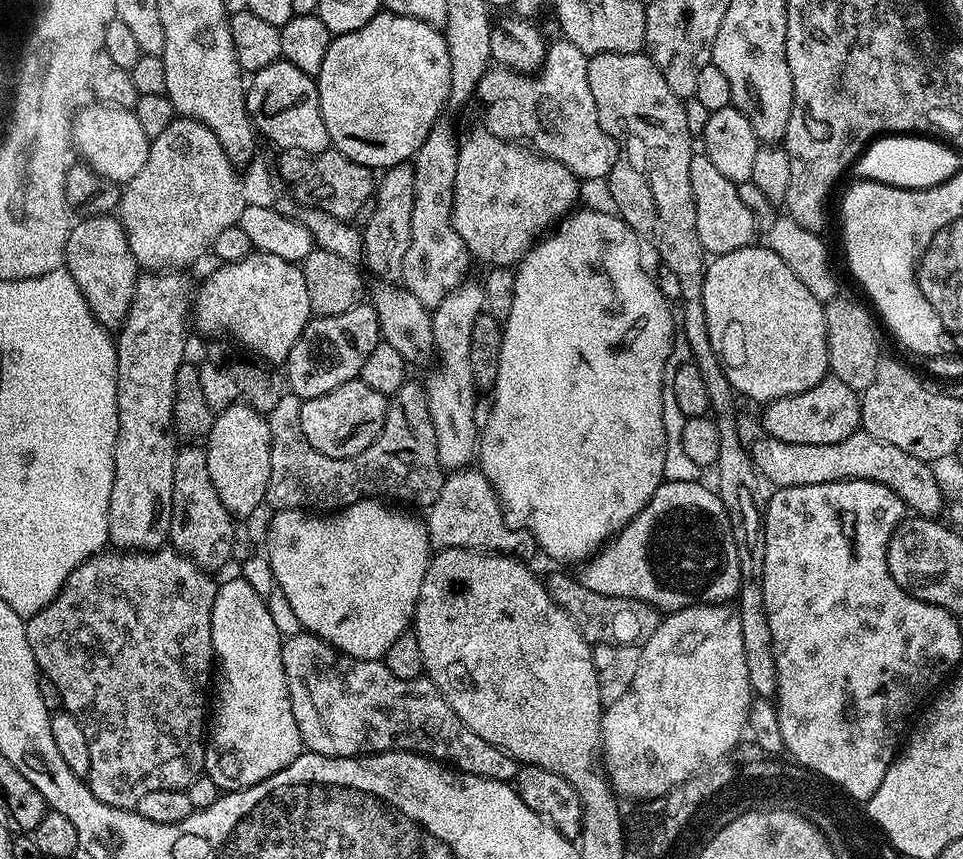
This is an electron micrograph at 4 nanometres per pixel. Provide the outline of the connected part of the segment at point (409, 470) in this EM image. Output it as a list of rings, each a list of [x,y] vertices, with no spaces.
[[[406,382],[399,390],[397,390],[388,400],[388,409],[386,410],[386,418],[382,430],[378,434],[378,438],[374,438],[374,442],[370,446],[366,446],[366,450],[362,450],[356,456],[350,458],[330,458],[326,454],[322,454],[318,450],[314,450],[314,446],[310,446],[310,442],[306,442],[306,434],[302,434],[302,414],[300,413],[301,399],[299,396],[285,394],[278,402],[278,406],[274,406],[274,410],[266,413],[266,419],[270,426],[270,434],[272,435],[272,449],[270,450],[270,482],[268,489],[264,495],[267,507],[272,507],[272,510],[283,510],[285,508],[294,508],[297,510],[315,510],[317,513],[324,514],[329,510],[339,510],[348,508],[352,504],[357,504],[359,500],[365,498],[375,498],[381,502],[395,502],[400,506],[408,506],[404,504],[413,504],[416,508],[427,510],[431,508],[432,503],[438,498],[438,494],[442,490],[446,479],[445,469],[440,467],[440,459],[438,458],[438,442],[434,438],[434,424],[430,422],[430,410],[426,402],[426,394],[424,393],[423,383]]]

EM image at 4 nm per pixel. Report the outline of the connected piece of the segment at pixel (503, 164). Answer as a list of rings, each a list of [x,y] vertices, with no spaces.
[[[481,134],[461,143],[458,154],[458,174],[454,174],[452,191],[452,225],[473,257],[485,260],[488,266],[512,266],[532,247],[541,234],[577,207],[581,181],[558,161],[529,150],[516,142]]]

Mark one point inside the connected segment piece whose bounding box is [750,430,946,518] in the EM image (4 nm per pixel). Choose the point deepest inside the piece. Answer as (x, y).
(861, 457)

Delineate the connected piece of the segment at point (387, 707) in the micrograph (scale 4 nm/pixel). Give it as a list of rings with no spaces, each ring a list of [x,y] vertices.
[[[303,630],[297,636],[287,637],[283,641],[282,666],[286,670],[286,678],[288,679],[290,702],[294,710],[294,722],[298,722],[300,736],[304,740],[305,749],[309,752],[317,752],[323,756],[367,756],[378,752],[416,752],[420,756],[429,756],[431,760],[439,760],[441,764],[451,766],[457,772],[468,772],[472,776],[481,776],[487,780],[512,782],[516,779],[518,771],[517,760],[508,752],[503,752],[501,748],[495,748],[490,742],[486,742],[486,738],[478,738],[478,734],[474,734],[474,730],[470,730],[470,726],[466,726],[462,722],[462,718],[458,718],[458,714],[454,714],[454,710],[450,710],[446,698],[442,698],[442,694],[436,688],[433,680],[427,678],[419,680],[394,678],[394,674],[390,674],[390,670],[380,660],[359,660],[353,656],[348,656],[345,652],[339,652],[336,648],[333,648],[325,640],[320,640],[317,636],[312,635],[311,632]]]

